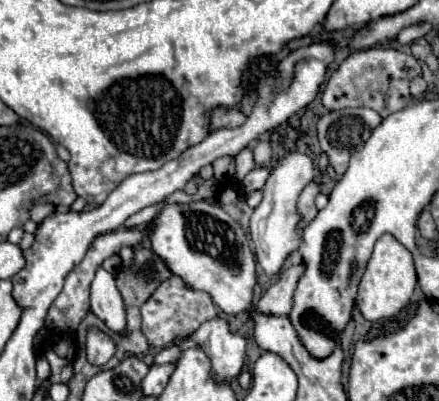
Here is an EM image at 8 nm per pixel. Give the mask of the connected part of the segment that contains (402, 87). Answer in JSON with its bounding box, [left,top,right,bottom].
[322,47,422,117]

